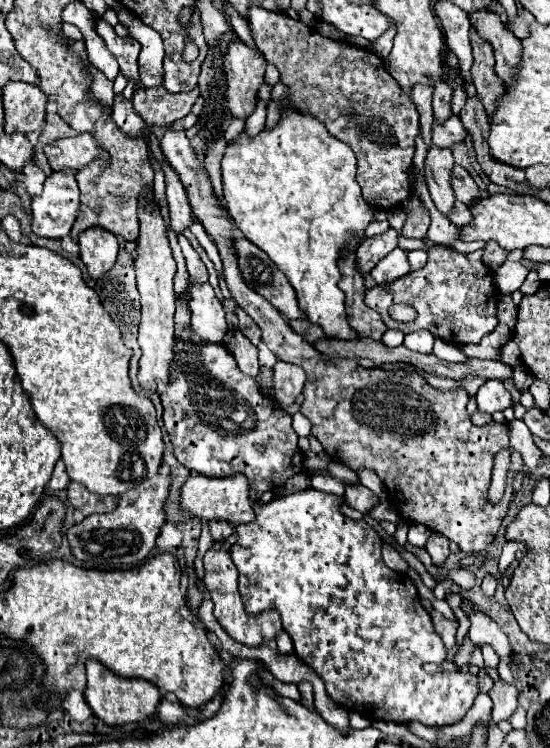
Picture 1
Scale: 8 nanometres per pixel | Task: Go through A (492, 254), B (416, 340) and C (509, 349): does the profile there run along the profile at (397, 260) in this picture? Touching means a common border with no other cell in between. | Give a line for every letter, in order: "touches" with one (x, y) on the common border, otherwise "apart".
A: apart
B: apart
C: apart

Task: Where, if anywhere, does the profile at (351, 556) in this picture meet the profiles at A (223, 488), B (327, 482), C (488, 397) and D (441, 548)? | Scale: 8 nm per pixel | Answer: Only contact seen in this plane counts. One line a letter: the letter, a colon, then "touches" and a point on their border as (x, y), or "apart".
A: touches (252, 520)
B: touches (326, 492)
C: apart
D: apart

